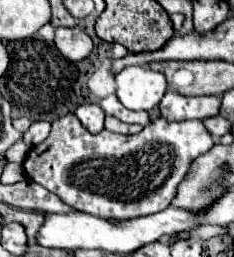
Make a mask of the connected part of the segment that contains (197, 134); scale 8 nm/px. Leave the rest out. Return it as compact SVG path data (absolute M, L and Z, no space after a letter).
M69 113L53 121L49 137L27 153L23 167L31 181L83 213L103 219L135 219L167 209L193 159L213 145L215 139L201 121L169 123L157 117L137 135L119 135L105 129L91 135Z

